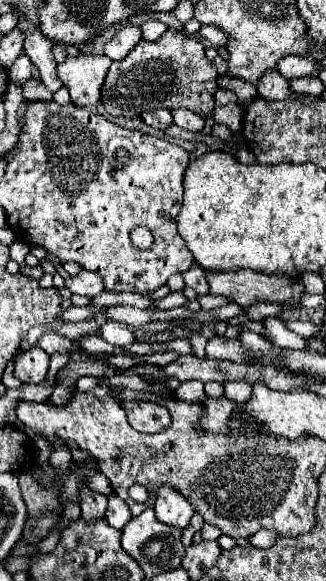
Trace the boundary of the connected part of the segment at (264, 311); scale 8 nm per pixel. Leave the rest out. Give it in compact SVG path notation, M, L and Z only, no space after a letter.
M257 303L245 309L245 314L251 321L262 321L267 317L277 317L283 313L283 309L276 303Z

